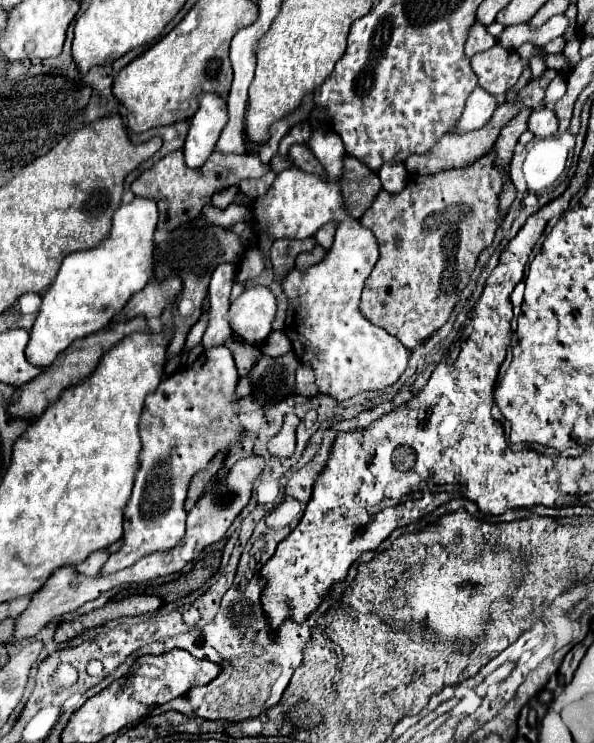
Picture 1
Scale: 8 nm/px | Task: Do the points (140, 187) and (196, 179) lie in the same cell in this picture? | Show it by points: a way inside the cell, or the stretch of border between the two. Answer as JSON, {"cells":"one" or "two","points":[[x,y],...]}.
{"cells":"one","points":[[166,184]]}

